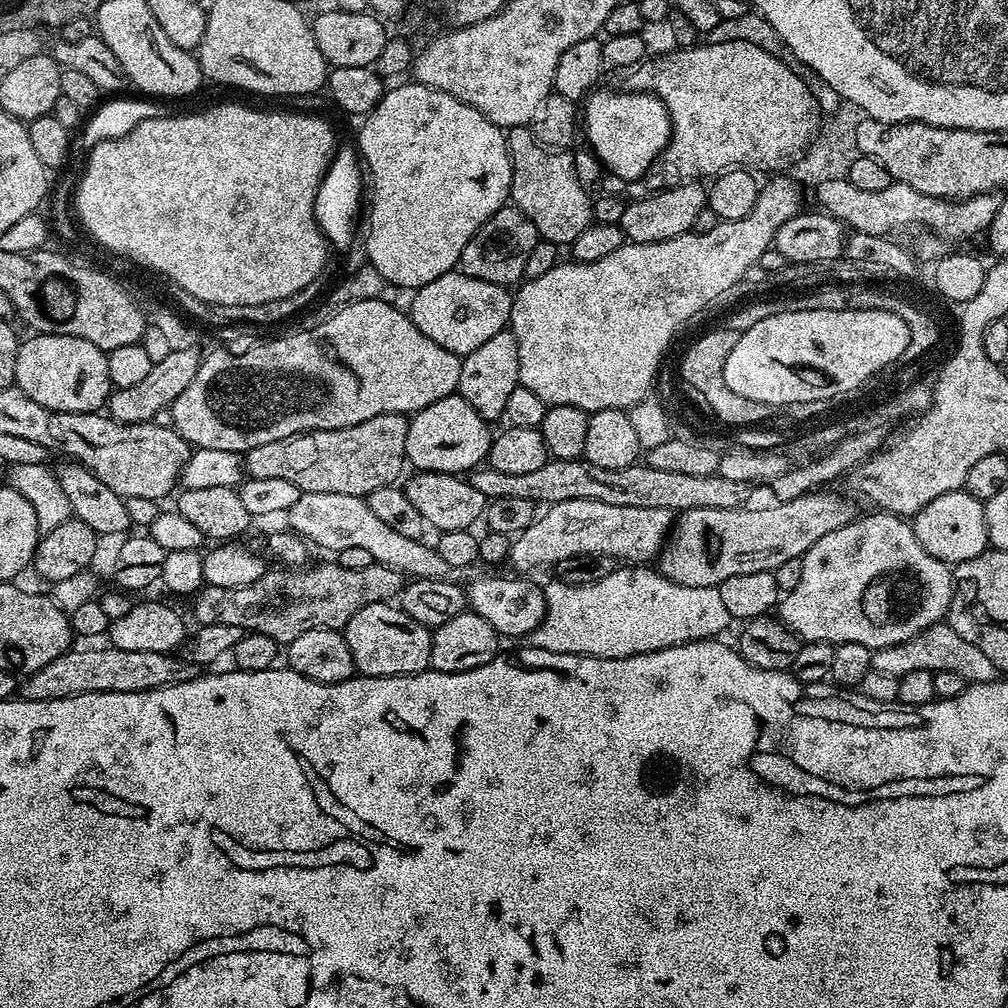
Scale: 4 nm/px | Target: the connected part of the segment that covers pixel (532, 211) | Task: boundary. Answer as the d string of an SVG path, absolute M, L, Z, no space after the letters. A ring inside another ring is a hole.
M531 127L509 128L508 153L512 163L511 203L538 230L540 239L549 240L557 246L571 246L574 238L582 234L593 223L592 201L588 196L576 168L572 165L569 153L564 150L549 150L536 140L536 133Z

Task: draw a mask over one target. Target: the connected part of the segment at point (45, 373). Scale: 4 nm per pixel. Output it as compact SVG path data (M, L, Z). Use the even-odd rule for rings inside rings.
M32 334L29 340L25 339L18 350L16 359L16 383L15 387L21 388L38 406L46 406L50 410L62 410L63 412L100 412L107 405L109 396L114 389L110 382L110 370L108 369L108 357L94 342L86 342L86 338L74 338L73 336L63 336L62 334Z

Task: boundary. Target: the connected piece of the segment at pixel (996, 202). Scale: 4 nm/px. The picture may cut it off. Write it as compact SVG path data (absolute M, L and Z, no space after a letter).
M847 179L822 181L815 185L816 200L821 209L829 216L839 220L852 232L892 236L900 234L903 228L924 228L925 233L940 237L941 241L966 240L970 236L987 233L992 225L994 214L998 214L1002 196L999 191L971 196L969 200L947 200L922 194L909 184L893 182L886 190L858 190L858 186L849 184Z

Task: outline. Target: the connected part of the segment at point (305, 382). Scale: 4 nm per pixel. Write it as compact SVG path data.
M367 300L366 302L354 302L334 318L322 322L322 326L317 328L304 328L296 332L293 336L284 336L281 340L268 340L265 344L256 344L253 348L248 348L245 352L240 352L235 356L232 352L212 352L205 355L200 361L198 374L194 374L194 382L178 394L178 398L173 402L171 412L173 422L171 427L175 428L187 444L193 449L205 448L206 450L230 450L241 454L248 452L254 446L263 446L266 442L278 442L282 438L296 436L299 432L317 432L318 430L338 430L346 426L358 426L358 422L366 422L370 418L378 418L378 414L415 414L421 412L426 406L438 402L438 398L446 398L453 395L460 386L460 361L461 357L454 355L450 350L438 346L418 326L414 326L411 315L407 311L399 312L396 304L387 304L377 300Z

